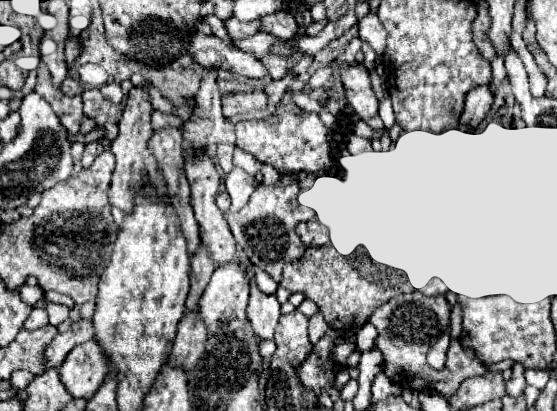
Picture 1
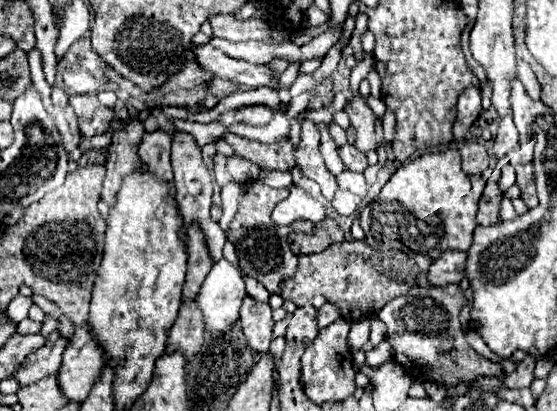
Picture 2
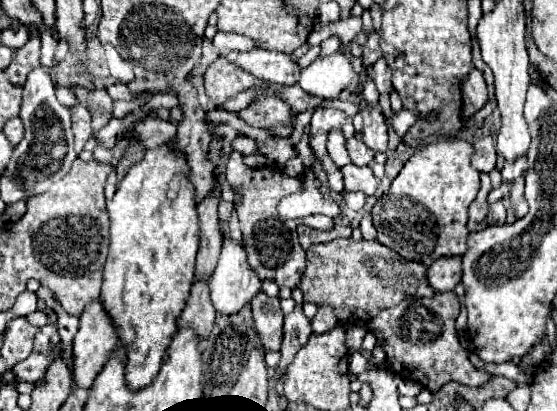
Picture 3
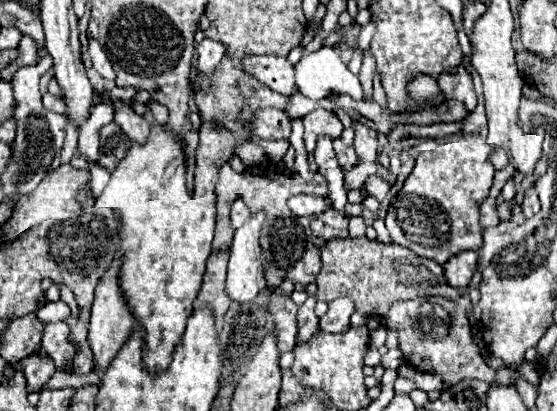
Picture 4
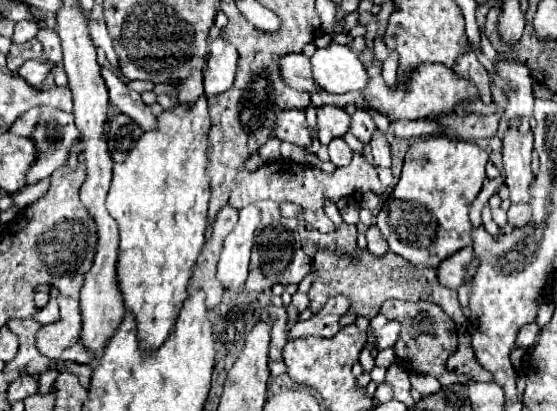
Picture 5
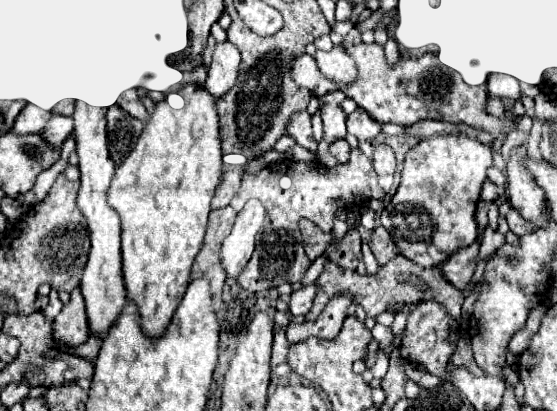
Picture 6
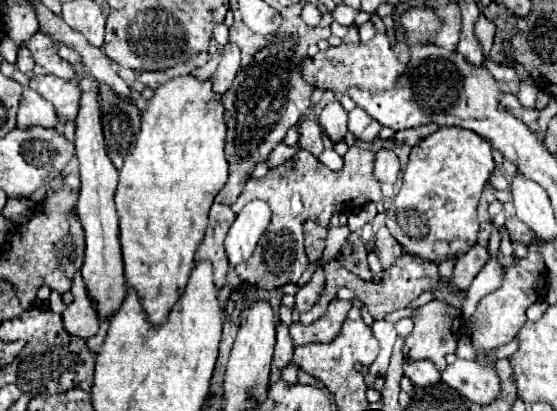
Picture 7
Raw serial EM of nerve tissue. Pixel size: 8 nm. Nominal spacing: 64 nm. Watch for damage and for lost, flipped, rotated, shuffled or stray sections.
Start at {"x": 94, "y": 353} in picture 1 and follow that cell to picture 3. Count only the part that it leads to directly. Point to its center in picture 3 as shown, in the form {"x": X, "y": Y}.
{"x": 96, "y": 341}

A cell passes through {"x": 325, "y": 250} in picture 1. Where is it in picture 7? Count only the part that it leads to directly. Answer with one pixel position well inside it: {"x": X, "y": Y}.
{"x": 409, "y": 277}

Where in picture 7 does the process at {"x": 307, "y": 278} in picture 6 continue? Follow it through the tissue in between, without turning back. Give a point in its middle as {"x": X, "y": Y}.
{"x": 336, "y": 239}

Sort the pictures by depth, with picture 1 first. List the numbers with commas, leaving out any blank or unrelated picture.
1, 2, 3, 4, 5, 6, 7

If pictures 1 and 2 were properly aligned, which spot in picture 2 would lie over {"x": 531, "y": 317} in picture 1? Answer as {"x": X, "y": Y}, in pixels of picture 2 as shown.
{"x": 539, "y": 310}

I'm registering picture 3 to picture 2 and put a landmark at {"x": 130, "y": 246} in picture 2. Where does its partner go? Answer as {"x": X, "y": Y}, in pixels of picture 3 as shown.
{"x": 138, "y": 239}

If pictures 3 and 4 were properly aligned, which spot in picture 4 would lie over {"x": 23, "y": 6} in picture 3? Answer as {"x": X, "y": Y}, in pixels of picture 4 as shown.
{"x": 11, "y": 10}

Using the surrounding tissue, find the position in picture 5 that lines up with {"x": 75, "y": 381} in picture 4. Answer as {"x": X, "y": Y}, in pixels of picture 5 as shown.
{"x": 63, "y": 385}

